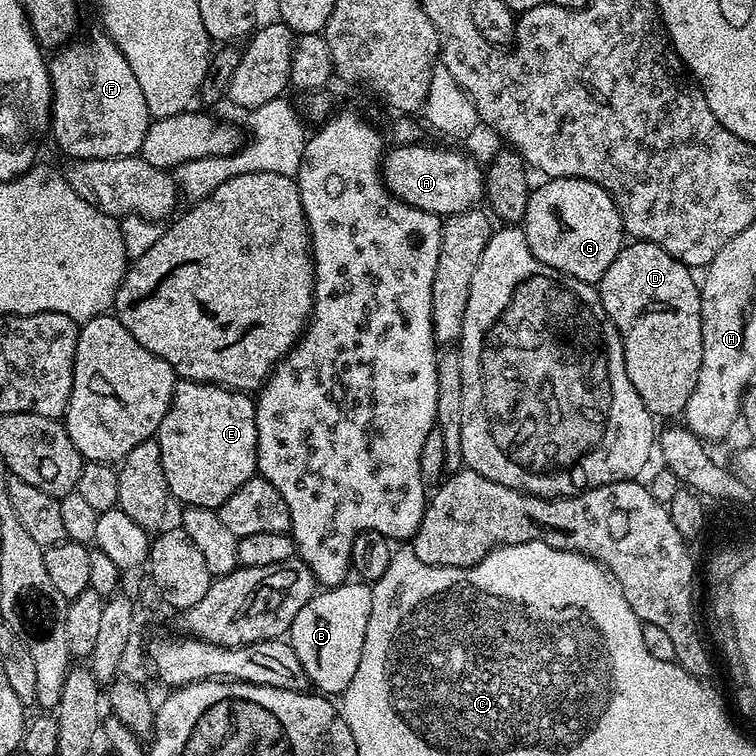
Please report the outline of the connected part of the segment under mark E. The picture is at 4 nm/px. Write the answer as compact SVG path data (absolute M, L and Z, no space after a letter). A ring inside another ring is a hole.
M181 379L160 423L158 439L171 499L181 500L181 505L219 509L242 482L257 475L256 402L249 393Z

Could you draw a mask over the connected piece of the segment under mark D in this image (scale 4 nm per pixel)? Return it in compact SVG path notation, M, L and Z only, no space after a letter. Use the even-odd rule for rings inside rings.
M632 240L625 243L610 262L598 285L604 316L616 327L624 343L624 372L633 390L640 395L639 403L660 416L676 416L685 411L687 400L698 380L699 367L702 366L700 284L697 277L695 280L692 276L695 276L693 269L666 254L662 246L645 240Z

